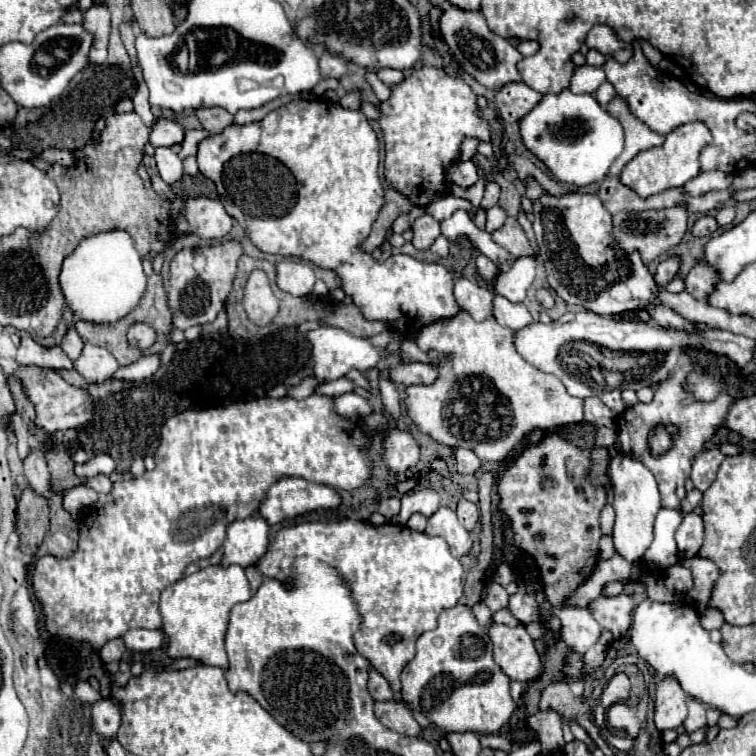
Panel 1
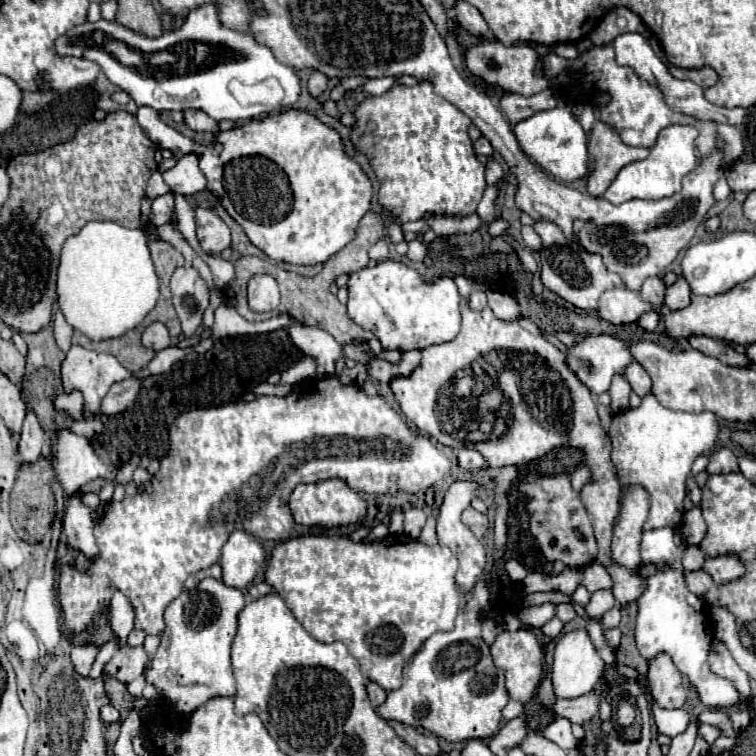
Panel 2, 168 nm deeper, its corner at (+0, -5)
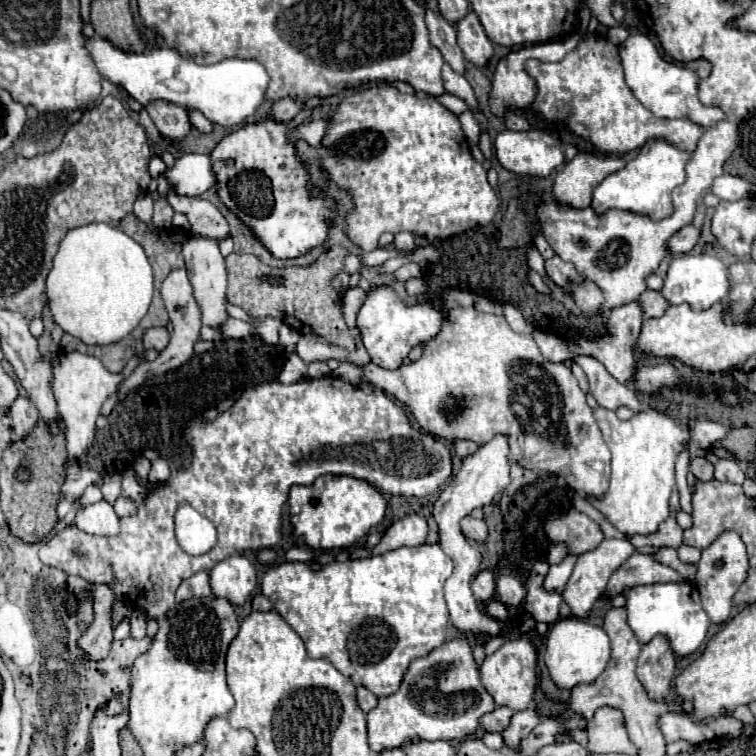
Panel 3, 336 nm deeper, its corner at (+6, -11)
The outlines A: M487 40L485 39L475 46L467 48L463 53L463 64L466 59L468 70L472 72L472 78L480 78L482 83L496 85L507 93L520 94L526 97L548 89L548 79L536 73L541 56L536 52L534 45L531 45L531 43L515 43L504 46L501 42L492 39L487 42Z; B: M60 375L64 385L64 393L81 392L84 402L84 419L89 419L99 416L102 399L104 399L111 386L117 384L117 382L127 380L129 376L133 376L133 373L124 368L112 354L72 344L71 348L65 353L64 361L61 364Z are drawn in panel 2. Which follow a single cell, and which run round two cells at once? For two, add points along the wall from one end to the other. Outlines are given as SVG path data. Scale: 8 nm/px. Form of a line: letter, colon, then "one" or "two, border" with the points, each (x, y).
A: one
B: one

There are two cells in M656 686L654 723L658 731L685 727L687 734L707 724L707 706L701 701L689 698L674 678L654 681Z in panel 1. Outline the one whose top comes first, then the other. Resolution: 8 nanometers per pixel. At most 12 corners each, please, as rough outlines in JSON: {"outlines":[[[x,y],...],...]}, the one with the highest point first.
{"outlines":[[[674,678],[654,681],[658,731],[684,724],[689,695]],[[688,698],[687,734],[707,725],[707,706]]]}

